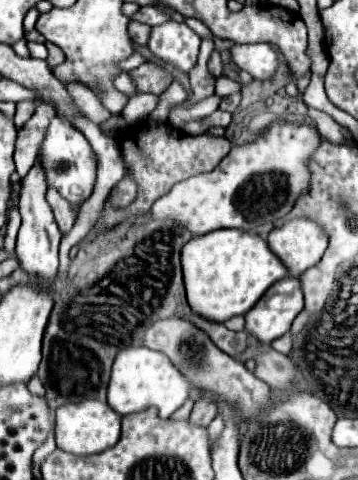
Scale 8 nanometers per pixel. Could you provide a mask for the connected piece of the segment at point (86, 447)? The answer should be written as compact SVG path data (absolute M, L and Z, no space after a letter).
M98 399L58 407L56 409L56 427L54 427L56 447L66 453L78 455L78 457L106 451L106 449L114 447L116 441L120 439L120 419L122 417L116 411L112 411L108 407L108 403L102 403Z

